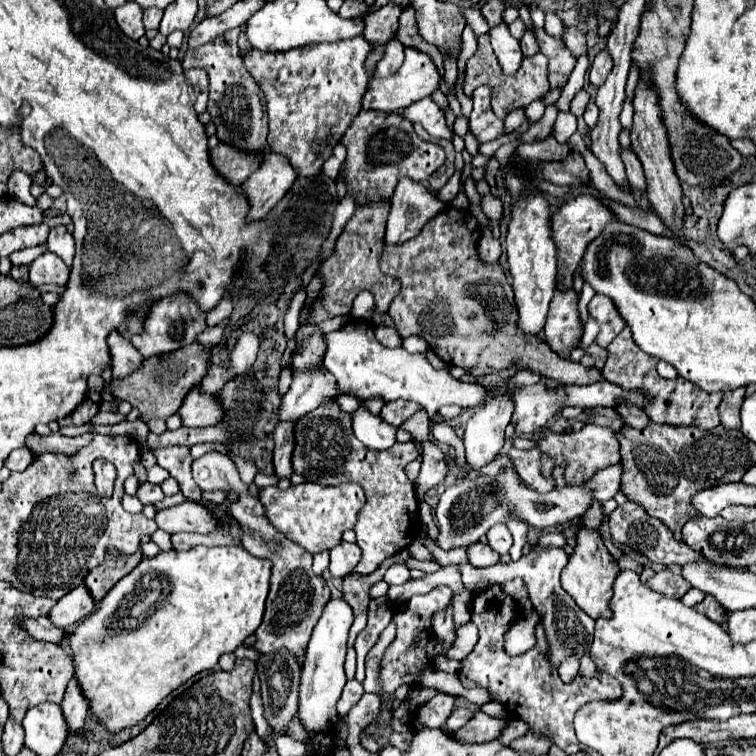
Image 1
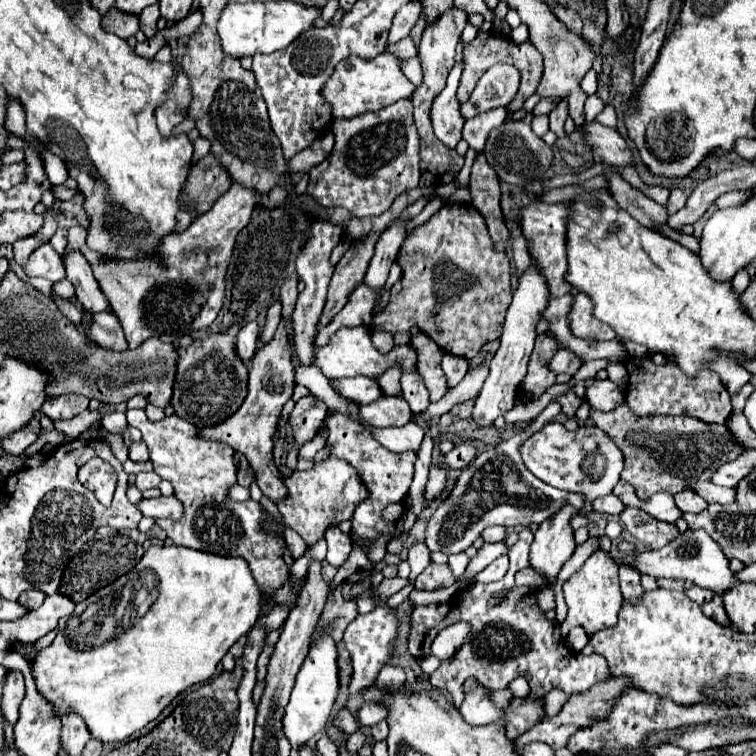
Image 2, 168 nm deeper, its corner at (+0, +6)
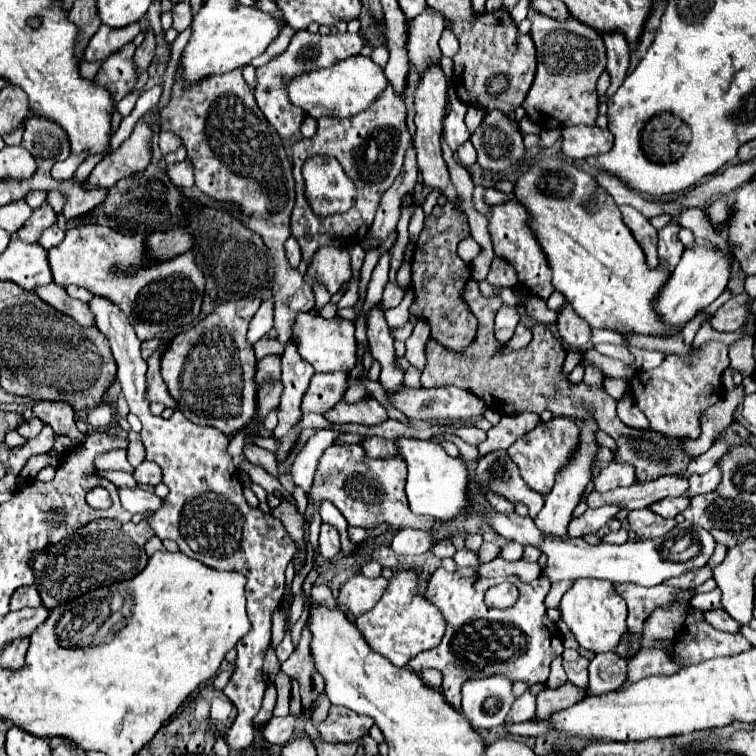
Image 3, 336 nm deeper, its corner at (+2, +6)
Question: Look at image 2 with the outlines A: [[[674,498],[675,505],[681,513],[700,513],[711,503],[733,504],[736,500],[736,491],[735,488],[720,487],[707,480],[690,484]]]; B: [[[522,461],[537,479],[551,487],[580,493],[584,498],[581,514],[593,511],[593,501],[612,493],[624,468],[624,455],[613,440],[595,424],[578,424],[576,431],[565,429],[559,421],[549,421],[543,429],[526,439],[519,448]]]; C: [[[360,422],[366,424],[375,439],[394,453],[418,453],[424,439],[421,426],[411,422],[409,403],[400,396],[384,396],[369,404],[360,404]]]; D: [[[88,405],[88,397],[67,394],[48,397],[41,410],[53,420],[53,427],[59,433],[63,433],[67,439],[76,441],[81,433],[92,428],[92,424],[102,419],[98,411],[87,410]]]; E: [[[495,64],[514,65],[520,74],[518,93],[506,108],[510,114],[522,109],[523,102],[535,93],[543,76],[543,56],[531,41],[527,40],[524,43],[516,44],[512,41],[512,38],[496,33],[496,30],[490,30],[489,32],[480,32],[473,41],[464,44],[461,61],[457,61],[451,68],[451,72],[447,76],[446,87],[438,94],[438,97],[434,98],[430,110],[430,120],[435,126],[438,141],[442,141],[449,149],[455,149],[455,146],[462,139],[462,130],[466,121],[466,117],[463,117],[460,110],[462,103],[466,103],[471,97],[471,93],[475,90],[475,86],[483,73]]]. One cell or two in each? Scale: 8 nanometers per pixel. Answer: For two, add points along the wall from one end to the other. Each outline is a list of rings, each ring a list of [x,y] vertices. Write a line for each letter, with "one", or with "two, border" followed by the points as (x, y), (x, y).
A: two, border (687, 488), (696, 492), (707, 504)
B: one
C: two, border (410, 422), (403, 426), (386, 426), (381, 428), (376, 428), (369, 424), (366, 425)
D: two, border (86, 410), (82, 410), (69, 419), (53, 421)
E: two, border (461, 60), (462, 71), (455, 94), (461, 103)

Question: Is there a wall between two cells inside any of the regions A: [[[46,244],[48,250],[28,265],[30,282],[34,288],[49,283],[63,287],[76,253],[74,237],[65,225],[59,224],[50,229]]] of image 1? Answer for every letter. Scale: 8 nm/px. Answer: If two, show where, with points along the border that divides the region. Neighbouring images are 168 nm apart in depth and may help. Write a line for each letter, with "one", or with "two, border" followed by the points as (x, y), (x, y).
A: two, border (47, 250), (55, 253), (69, 268)

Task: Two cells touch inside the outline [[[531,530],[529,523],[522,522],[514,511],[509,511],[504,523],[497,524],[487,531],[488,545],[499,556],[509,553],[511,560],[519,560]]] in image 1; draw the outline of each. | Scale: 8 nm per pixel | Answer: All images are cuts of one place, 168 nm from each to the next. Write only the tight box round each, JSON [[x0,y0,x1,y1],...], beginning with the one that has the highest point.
[[504,511,531,560],[486,523,513,555]]

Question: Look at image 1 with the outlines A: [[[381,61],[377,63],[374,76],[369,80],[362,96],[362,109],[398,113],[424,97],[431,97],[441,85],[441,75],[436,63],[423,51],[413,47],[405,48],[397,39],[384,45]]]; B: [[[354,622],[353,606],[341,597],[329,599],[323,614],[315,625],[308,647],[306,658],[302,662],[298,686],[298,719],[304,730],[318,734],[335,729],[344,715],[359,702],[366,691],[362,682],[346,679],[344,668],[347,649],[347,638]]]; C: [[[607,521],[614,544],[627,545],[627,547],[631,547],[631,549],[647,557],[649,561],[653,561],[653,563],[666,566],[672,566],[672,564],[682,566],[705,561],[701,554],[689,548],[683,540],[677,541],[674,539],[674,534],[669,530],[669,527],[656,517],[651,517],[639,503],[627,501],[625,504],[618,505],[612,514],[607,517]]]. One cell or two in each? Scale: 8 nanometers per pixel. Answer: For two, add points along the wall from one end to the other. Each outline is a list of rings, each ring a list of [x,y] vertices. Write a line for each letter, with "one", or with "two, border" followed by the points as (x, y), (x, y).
A: two, border (405, 48), (403, 50), (402, 63), (392, 74), (380, 78), (376, 75), (374, 76)
B: two, border (348, 680), (344, 684), (340, 696), (335, 703), (339, 720)
C: one

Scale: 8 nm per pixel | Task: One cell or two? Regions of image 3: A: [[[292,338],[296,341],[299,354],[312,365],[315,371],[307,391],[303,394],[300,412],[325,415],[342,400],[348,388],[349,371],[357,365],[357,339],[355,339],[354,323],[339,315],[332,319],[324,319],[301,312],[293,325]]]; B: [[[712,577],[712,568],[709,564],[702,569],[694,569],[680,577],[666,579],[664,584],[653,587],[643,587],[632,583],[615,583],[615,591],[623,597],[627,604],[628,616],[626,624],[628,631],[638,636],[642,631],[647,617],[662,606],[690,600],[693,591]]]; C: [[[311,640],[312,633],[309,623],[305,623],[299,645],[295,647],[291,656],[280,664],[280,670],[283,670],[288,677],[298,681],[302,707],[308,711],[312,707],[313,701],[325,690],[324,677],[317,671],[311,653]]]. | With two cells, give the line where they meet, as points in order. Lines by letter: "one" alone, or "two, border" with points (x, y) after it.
A: two, border (315, 373), (341, 371), (347, 374)
B: two, border (664, 584), (678, 589), (692, 591)
C: one

